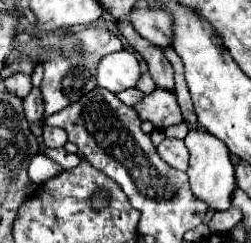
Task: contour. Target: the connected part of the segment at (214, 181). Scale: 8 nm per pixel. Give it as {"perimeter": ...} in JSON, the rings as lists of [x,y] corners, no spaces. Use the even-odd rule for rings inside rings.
{"perimeter":[[[191,129],[185,137],[185,145],[191,153],[191,161],[189,161],[189,185],[191,185],[191,193],[209,205],[209,209],[213,211],[225,211],[231,207],[233,201],[233,191],[235,191],[235,169],[231,165],[231,155],[229,149],[223,145],[223,141],[215,139],[211,133],[203,131],[203,129]]]}

